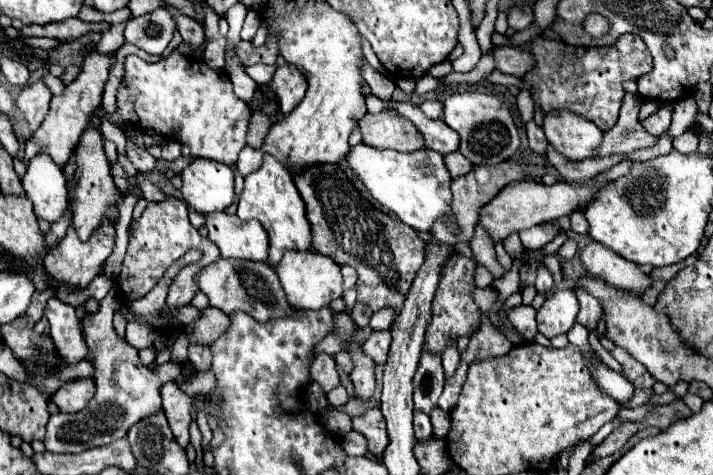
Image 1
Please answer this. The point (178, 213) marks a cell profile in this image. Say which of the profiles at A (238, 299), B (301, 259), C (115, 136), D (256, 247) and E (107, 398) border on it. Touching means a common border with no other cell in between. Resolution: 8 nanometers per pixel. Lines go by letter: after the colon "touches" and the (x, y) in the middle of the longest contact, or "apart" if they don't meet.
A: touches (201, 269)
B: apart
C: apart
D: touches (213, 243)
E: touches (118, 293)

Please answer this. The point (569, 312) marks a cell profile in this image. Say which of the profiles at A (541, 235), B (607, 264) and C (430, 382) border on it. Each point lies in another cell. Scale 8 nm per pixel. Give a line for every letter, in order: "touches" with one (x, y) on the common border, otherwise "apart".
A: apart
B: apart
C: apart

